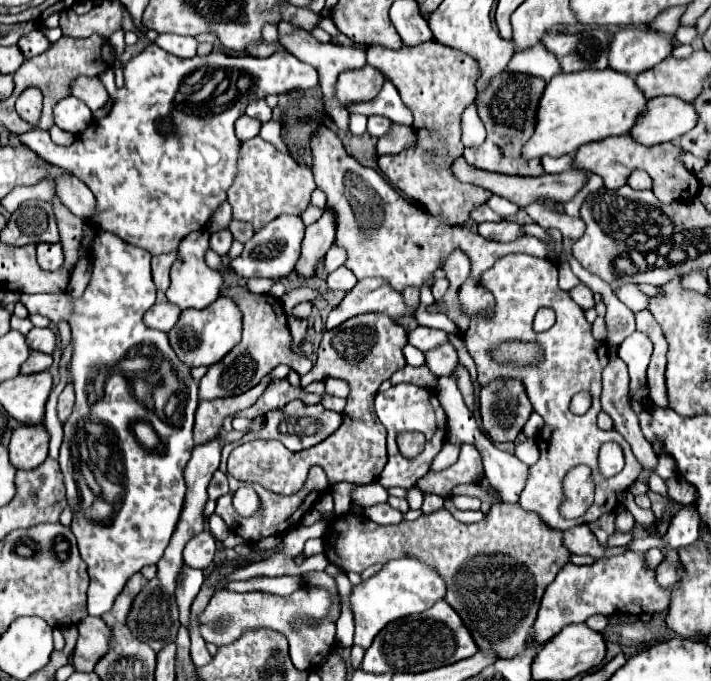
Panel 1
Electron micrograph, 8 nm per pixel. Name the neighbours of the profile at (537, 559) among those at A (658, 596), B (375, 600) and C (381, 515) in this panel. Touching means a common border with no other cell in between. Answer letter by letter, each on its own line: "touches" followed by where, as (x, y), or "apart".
A: touches (541, 599)
B: touches (427, 564)
C: touches (380, 523)

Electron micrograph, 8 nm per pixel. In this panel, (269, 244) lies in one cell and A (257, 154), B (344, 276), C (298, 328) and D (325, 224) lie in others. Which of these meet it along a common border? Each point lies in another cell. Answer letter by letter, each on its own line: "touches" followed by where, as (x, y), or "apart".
A: touches (277, 217)
B: apart
C: apart
D: touches (301, 248)

